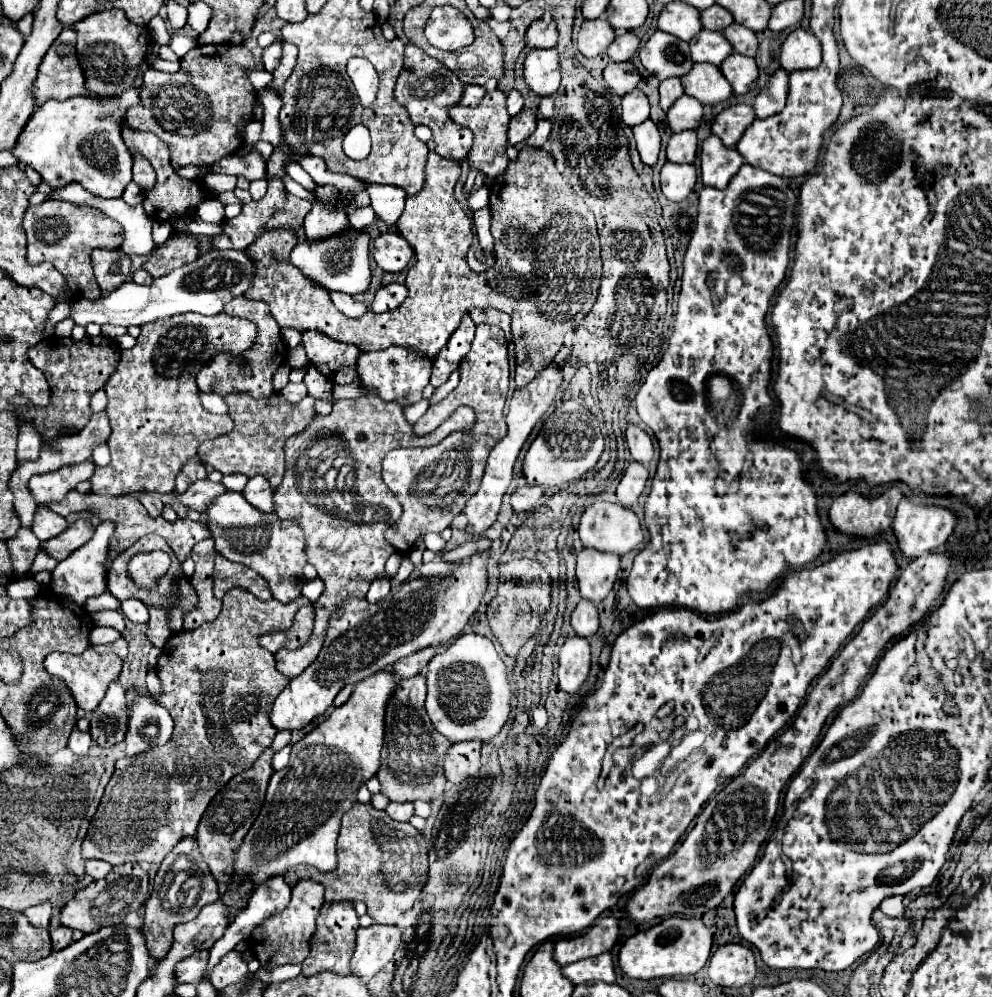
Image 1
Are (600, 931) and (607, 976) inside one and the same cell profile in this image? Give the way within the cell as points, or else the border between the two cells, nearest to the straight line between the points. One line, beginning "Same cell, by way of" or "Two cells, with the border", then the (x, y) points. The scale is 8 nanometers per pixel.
Two cells, with the border (562, 967), (576, 963), (576, 961), (600, 956), (602, 953), (611, 952)

